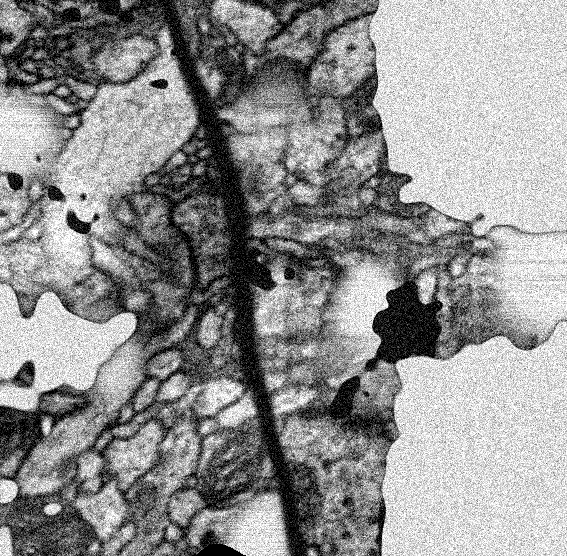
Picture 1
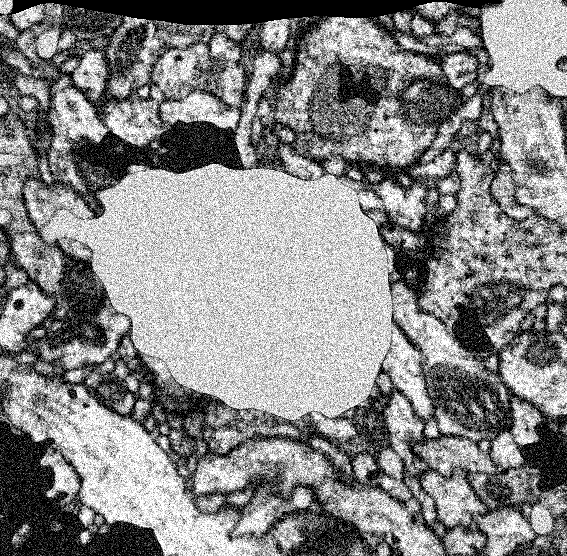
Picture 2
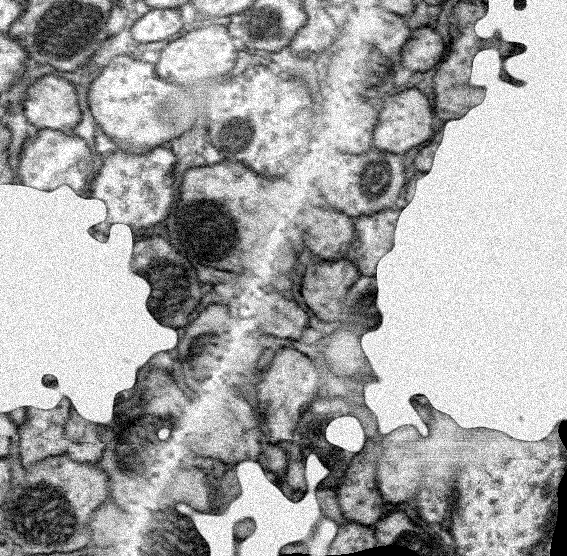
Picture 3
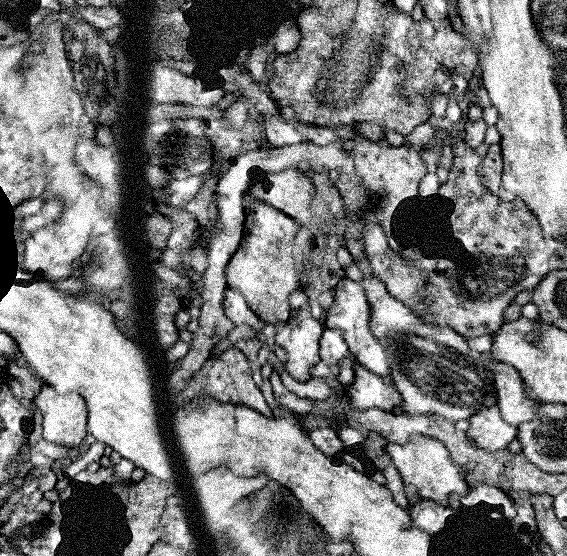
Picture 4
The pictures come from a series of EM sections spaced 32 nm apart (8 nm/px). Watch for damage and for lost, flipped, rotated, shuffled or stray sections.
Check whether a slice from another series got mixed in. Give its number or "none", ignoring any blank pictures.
3

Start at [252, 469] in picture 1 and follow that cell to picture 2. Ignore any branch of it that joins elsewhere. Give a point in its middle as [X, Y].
[468, 400]

